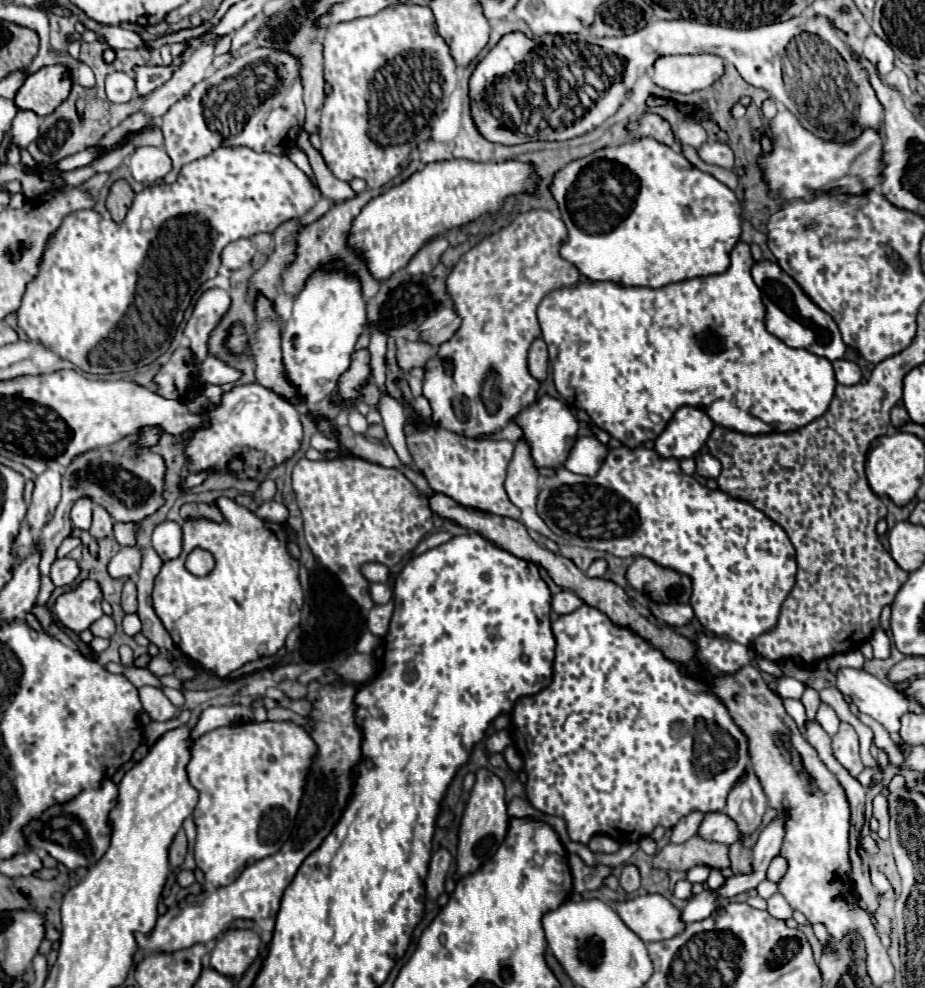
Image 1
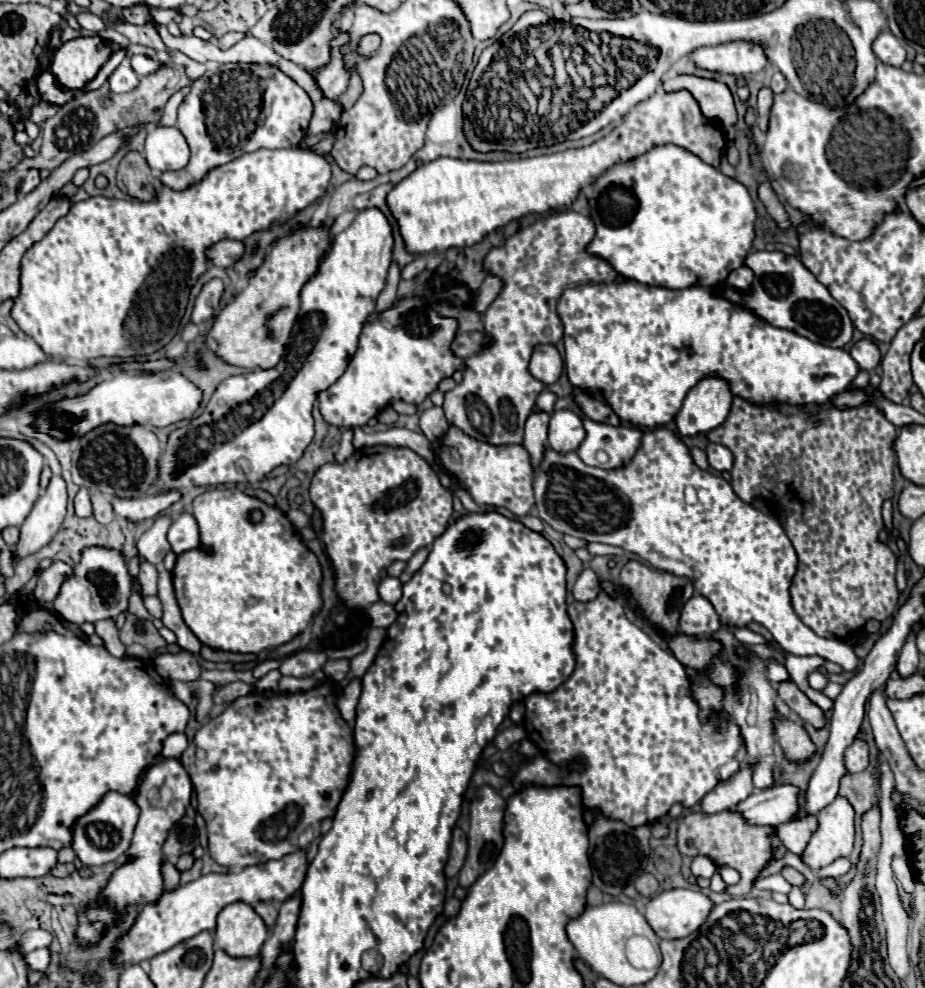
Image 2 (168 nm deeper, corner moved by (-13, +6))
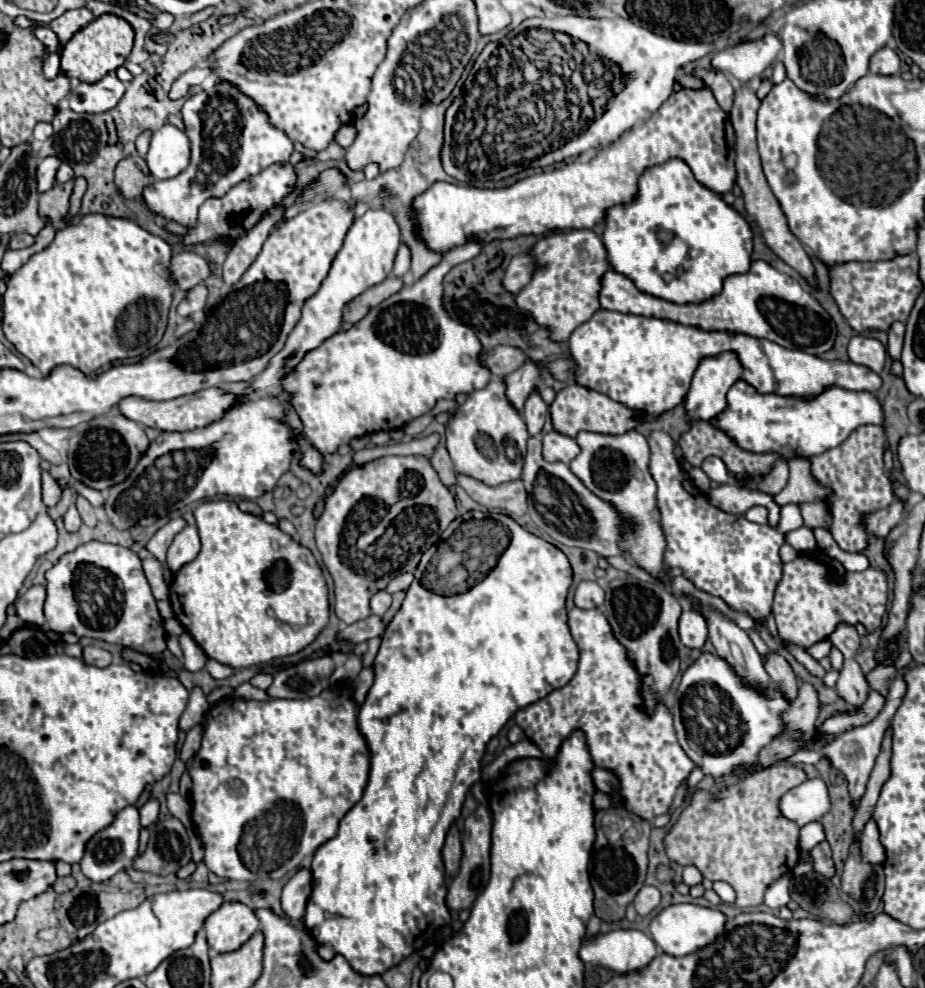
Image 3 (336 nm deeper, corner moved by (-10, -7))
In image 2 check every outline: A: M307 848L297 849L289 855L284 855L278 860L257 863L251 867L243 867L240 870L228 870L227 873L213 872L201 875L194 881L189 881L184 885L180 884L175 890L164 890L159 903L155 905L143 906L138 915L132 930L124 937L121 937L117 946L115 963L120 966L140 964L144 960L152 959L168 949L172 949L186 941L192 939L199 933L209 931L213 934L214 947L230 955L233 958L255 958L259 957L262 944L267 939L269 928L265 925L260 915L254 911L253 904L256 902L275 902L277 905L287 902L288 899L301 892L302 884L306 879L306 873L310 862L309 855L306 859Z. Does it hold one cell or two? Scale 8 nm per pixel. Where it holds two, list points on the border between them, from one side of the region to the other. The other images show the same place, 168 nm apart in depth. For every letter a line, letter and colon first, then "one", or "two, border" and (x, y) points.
A: two, border (252, 906), (240, 901), (228, 904), (217, 915), (213, 932)

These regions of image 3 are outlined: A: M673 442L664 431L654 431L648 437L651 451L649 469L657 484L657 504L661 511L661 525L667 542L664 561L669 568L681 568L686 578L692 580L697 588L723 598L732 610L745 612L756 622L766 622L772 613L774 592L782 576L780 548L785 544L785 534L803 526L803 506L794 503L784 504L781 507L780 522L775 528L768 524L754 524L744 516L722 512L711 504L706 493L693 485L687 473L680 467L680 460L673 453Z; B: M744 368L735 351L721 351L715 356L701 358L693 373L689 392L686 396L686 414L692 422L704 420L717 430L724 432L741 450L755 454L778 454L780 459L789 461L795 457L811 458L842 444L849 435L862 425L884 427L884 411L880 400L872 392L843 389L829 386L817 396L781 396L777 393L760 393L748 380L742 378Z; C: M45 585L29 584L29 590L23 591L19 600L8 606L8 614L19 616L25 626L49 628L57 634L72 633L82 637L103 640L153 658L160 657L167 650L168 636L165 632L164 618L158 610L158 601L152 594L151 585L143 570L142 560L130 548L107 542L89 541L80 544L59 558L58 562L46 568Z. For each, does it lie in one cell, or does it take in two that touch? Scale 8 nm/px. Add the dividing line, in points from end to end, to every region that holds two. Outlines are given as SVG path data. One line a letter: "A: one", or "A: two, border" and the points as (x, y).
A: one
B: two, border (741, 376), (726, 392), (724, 407), (710, 421)
C: two, border (45, 585), (43, 614), (47, 625)

